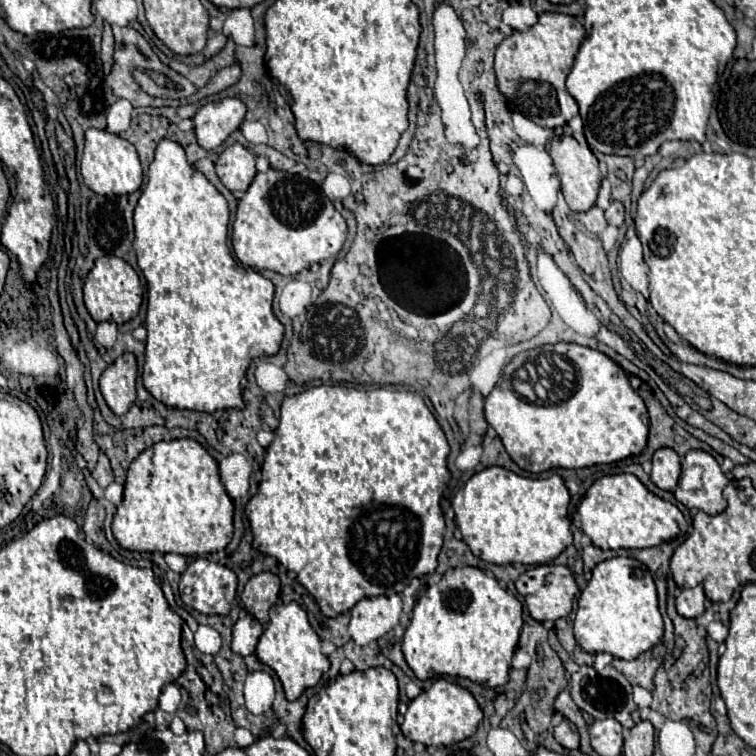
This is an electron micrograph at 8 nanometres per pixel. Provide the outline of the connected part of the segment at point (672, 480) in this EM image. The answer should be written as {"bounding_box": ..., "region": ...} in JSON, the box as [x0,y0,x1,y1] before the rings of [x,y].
{"bounding_box":[651,448,681,492],"region":[[[661,448],[659,452],[653,454],[651,480],[657,488],[673,492],[675,486],[679,484],[679,476],[681,476],[681,458],[677,456],[675,450]]]}

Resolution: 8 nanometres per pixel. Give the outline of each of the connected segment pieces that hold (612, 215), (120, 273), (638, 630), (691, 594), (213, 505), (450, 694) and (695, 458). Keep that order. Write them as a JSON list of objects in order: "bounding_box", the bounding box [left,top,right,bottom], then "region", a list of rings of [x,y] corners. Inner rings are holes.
[{"bounding_box":[605,202,625,226],"region":[[[611,202],[611,206],[605,210],[605,218],[611,226],[621,226],[623,224],[623,218],[625,218],[625,208],[621,202]]]},{"bounding_box":[83,256,143,324],"region":[[[107,256],[95,260],[95,266],[83,284],[83,294],[85,294],[85,306],[95,322],[107,320],[115,324],[125,324],[133,316],[137,316],[143,300],[143,288],[137,272],[117,256],[113,256],[113,262]]]},{"bounding_box":[575,556,663,660],"region":[[[617,556],[599,562],[585,590],[579,594],[575,614],[575,640],[589,652],[607,652],[621,660],[635,660],[663,638],[663,618],[657,606],[657,590],[647,566],[635,558]]]},{"bounding_box":[675,586,705,618],"region":[[[695,586],[691,590],[681,590],[681,594],[675,600],[677,612],[685,618],[697,618],[705,612],[705,592],[703,586]]]},{"bounding_box":[113,438,233,556],"region":[[[191,438],[157,442],[141,452],[127,470],[123,504],[113,516],[113,534],[121,548],[135,552],[173,552],[193,556],[223,550],[233,538],[233,502],[223,488],[213,456]]]},{"bounding_box":[401,678,483,746],"region":[[[437,678],[429,690],[423,690],[415,700],[411,700],[403,716],[401,732],[411,742],[421,742],[425,746],[439,746],[439,744],[449,746],[473,736],[481,718],[483,718],[483,712],[477,700],[469,694],[469,690],[445,678]]]},{"bounding_box":[675,450,727,514],"region":[[[689,450],[685,456],[683,456],[683,468],[689,468],[689,466],[695,466],[699,464],[705,474],[703,474],[703,490],[697,490],[697,492],[685,492],[685,490],[675,490],[675,498],[685,504],[687,508],[697,508],[697,510],[703,510],[707,514],[719,514],[725,510],[727,506],[727,500],[723,498],[723,488],[727,486],[727,476],[723,474],[723,470],[719,468],[717,460],[703,452],[703,450]]]}]

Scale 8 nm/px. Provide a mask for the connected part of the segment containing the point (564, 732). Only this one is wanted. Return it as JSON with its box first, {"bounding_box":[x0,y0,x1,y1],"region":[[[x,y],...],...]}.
{"bounding_box":[555,720,579,750],"region":[[[561,720],[561,724],[555,726],[555,740],[569,750],[579,748],[579,732],[575,724],[571,724],[569,720]]]}

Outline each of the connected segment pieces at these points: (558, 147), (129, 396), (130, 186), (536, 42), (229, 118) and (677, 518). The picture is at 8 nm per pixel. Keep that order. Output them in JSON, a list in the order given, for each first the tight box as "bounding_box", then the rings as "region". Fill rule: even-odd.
[{"bounding_box":[549,136,603,212],"region":[[[573,136],[555,138],[551,142],[549,154],[553,158],[553,166],[555,166],[557,176],[561,180],[561,192],[563,192],[569,208],[573,212],[587,212],[589,208],[593,208],[595,200],[597,200],[597,194],[599,194],[601,180],[603,180],[595,154],[587,146],[581,146]]]},{"bounding_box":[99,352,137,414],"region":[[[129,352],[119,356],[101,374],[101,380],[99,380],[101,394],[107,402],[107,406],[115,414],[125,414],[133,406],[133,402],[137,398],[135,380],[137,380],[137,360]],[[131,364],[133,364],[133,384],[131,384]]]},{"bounding_box":[81,128,143,196],"region":[[[89,128],[85,132],[85,152],[81,158],[81,176],[83,176],[83,182],[95,194],[103,194],[103,196],[133,194],[143,184],[143,168],[139,164],[135,146],[117,134],[111,134],[107,130],[97,130],[97,128]]]},{"bounding_box":[495,12,583,128],"region":[[[545,12],[529,30],[505,38],[495,52],[495,76],[507,110],[519,112],[543,128],[559,128],[577,116],[579,108],[565,88],[565,78],[583,38],[583,24],[575,16],[559,12]]]},{"bounding_box":[193,98,245,150],"region":[[[223,98],[219,102],[209,102],[197,110],[193,116],[195,136],[199,146],[213,150],[221,146],[231,132],[235,132],[245,118],[245,104],[239,98]]]},{"bounding_box":[577,474,687,550],"region":[[[615,474],[595,480],[577,512],[581,518],[581,530],[601,550],[645,550],[687,532],[687,520],[681,510],[651,494],[633,474]]]}]

